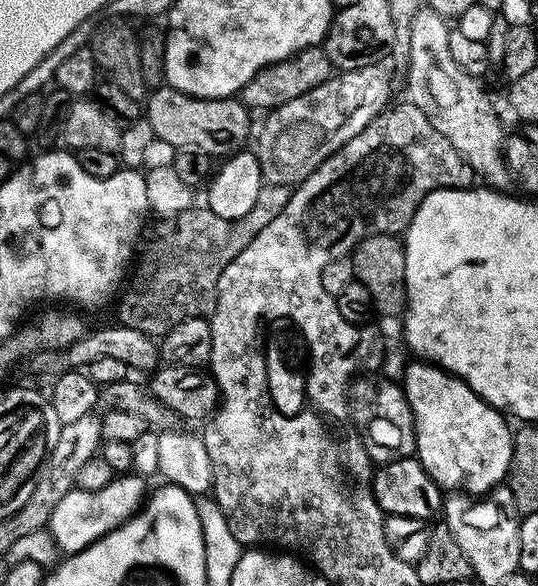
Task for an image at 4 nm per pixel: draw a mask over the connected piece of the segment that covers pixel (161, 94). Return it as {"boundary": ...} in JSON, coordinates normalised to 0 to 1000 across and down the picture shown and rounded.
{"boundary":[[[309,142],[275,157],[270,167],[270,198],[277,217],[284,217],[290,235],[318,244],[327,258],[377,261],[394,271],[450,256],[467,227],[468,195],[450,171],[437,166],[381,169],[344,162]]]}

